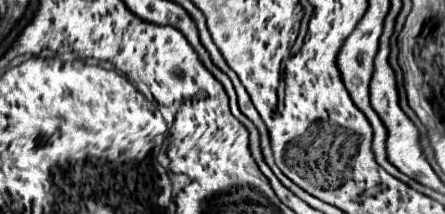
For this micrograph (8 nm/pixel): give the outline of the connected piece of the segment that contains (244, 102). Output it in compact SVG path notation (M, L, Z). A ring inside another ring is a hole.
M235 80L233 82L233 86L235 86L235 90L237 90L237 96L239 96L239 110L257 126L257 130L259 130L259 134L261 134L261 142L265 142L265 134L269 134L267 132L267 128L265 128L265 124L263 124L263 120L261 120L261 116L257 114L257 110L255 110L255 106L251 104L251 98L249 98L249 94L247 94L247 90L243 88L243 84L239 82L239 80Z

